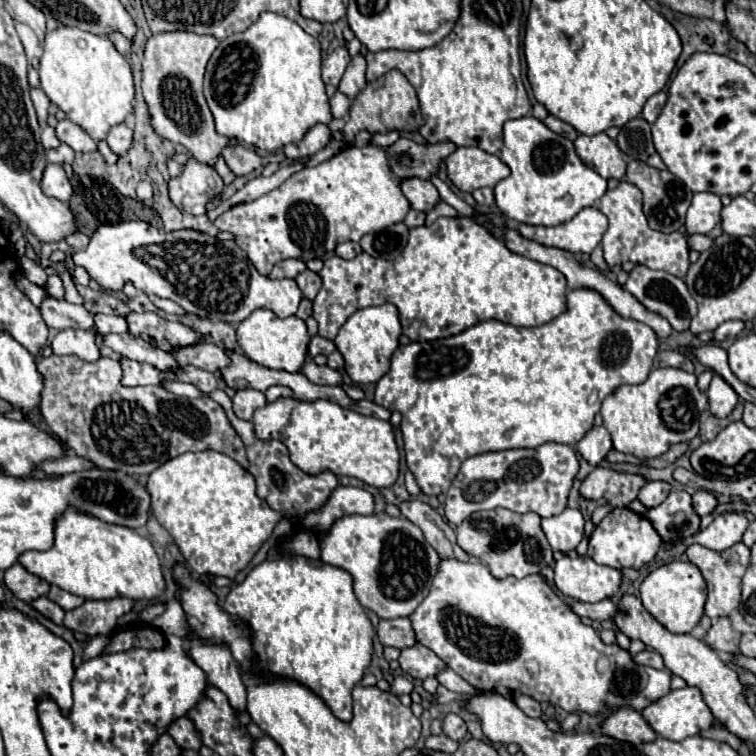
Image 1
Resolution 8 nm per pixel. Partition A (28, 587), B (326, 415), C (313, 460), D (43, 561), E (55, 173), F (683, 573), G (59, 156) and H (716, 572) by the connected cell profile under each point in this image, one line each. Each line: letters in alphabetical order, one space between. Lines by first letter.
A
B C
D
E
F
G
H

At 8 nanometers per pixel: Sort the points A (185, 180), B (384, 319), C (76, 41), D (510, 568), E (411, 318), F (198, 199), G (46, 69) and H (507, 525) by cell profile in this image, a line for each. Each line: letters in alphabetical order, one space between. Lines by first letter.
A F
B
C G
D H
E

